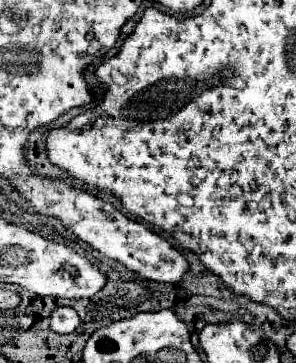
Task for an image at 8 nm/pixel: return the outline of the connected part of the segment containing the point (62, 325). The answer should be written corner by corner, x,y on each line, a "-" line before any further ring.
55,307
49,321
51,330
58,334
73,333
79,327
79,315
73,307

